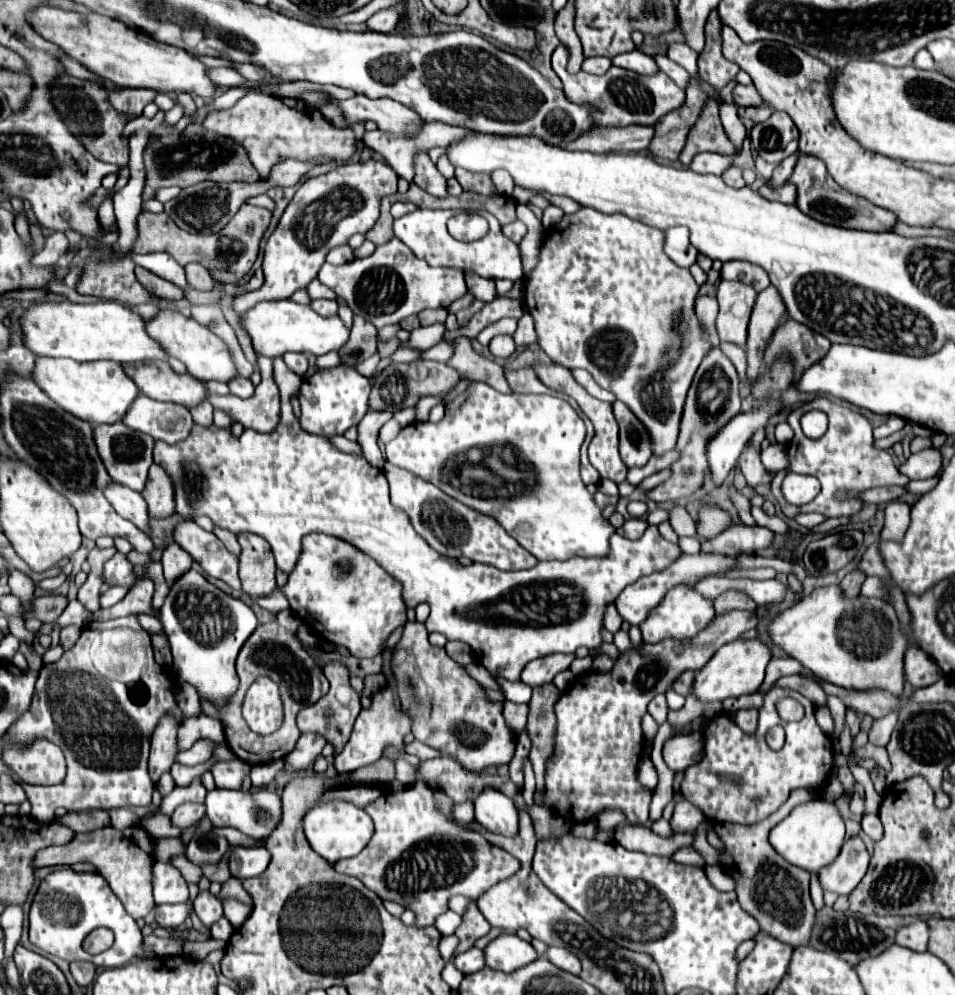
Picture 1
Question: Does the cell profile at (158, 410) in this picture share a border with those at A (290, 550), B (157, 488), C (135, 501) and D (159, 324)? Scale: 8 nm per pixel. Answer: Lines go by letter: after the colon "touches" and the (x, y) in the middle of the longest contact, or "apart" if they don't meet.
A: touches (179, 441)
B: apart
C: apart
D: apart

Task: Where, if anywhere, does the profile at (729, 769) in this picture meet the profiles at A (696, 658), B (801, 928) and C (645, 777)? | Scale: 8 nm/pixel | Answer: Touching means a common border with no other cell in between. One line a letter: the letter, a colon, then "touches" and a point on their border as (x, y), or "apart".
A: apart
B: touches (771, 813)
C: apart

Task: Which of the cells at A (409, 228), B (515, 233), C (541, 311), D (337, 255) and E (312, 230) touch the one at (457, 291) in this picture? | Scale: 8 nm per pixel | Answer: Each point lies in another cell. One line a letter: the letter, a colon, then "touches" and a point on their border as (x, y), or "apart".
A: touches (424, 258)
B: apart
C: apart
D: touches (340, 264)
E: touches (319, 269)

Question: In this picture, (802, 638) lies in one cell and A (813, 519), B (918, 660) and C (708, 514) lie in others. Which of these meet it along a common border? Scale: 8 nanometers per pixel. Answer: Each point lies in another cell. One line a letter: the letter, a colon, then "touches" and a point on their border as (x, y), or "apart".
A: apart
B: touches (902, 667)
C: apart

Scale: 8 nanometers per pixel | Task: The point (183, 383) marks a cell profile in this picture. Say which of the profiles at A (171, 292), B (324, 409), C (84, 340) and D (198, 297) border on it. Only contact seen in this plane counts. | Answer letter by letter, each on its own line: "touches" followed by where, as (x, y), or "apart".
A: apart
B: apart
C: touches (145, 361)
D: apart

